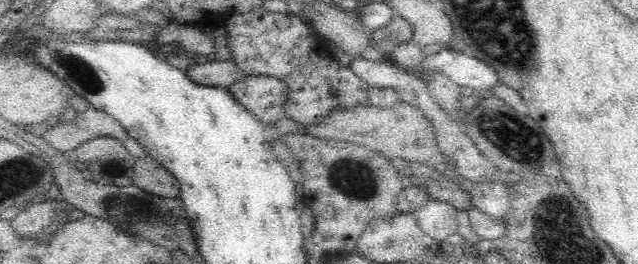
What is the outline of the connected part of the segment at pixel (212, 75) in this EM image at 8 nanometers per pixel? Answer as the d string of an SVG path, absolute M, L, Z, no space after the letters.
M233 60L213 62L201 61L190 67L186 72L193 81L201 85L221 86L228 88L230 85L247 77L246 73L237 67Z

